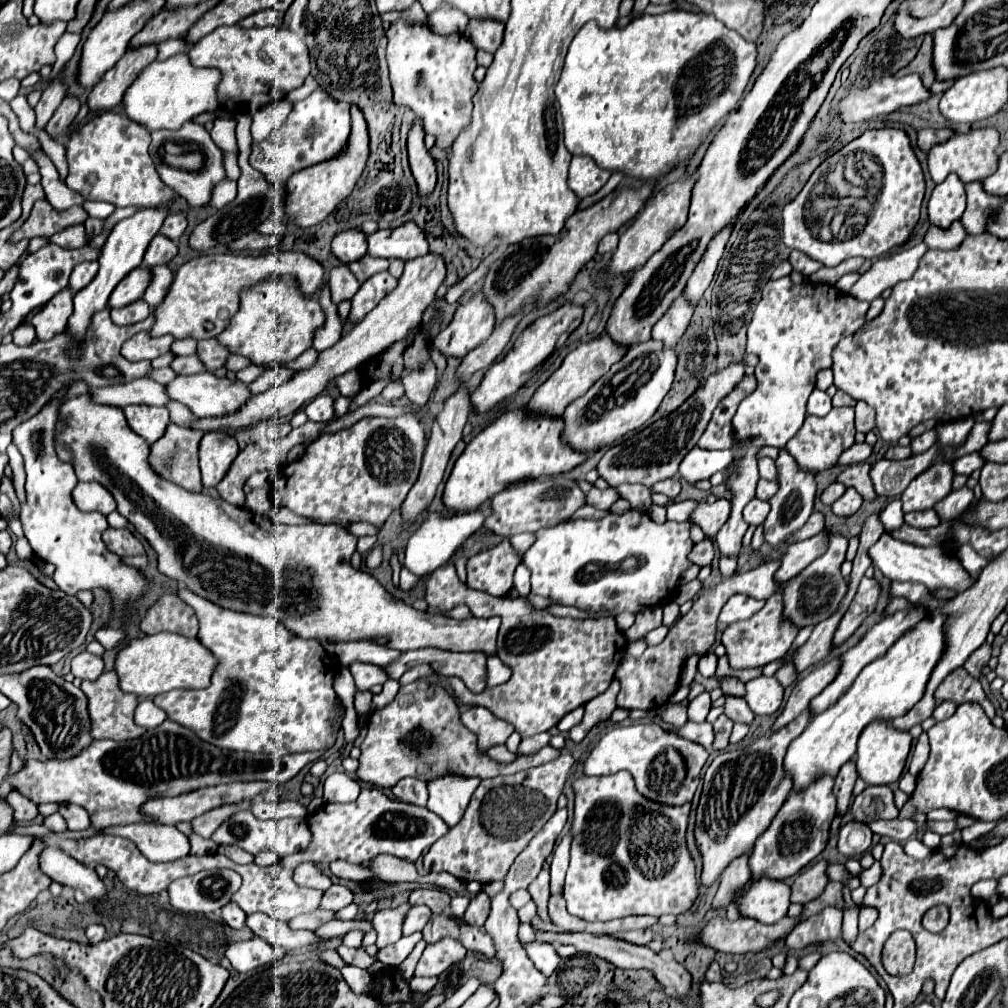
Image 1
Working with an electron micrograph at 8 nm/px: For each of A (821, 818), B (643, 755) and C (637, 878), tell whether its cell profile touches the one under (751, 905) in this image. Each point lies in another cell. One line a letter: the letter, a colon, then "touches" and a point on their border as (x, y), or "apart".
A: touches (768, 878)
B: apart
C: apart

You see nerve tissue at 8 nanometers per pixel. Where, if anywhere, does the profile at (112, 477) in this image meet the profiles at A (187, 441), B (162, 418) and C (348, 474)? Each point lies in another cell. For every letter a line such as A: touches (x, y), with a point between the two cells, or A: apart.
A: touches (165, 478)
B: touches (132, 429)
C: touches (330, 523)

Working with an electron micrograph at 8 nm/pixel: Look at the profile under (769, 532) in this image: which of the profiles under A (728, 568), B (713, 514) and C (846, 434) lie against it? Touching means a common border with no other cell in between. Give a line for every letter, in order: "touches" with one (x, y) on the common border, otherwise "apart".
A: apart
B: apart
C: touches (793, 456)

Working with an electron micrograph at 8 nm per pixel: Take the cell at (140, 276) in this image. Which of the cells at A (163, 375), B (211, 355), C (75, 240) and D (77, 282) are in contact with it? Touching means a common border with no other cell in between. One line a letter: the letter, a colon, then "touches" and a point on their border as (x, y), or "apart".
A: apart
B: apart
C: apart
D: apart

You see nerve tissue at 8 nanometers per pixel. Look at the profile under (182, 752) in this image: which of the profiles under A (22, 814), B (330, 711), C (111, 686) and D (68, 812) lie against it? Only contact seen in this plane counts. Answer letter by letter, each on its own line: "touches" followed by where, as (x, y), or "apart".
A: touches (26, 796)
B: touches (207, 740)
C: touches (120, 740)
D: touches (82, 807)

